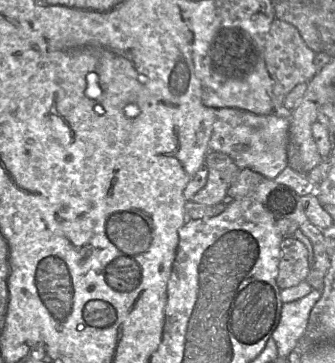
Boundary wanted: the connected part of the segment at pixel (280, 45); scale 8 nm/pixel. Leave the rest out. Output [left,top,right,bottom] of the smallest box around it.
[264,18,317,118]

